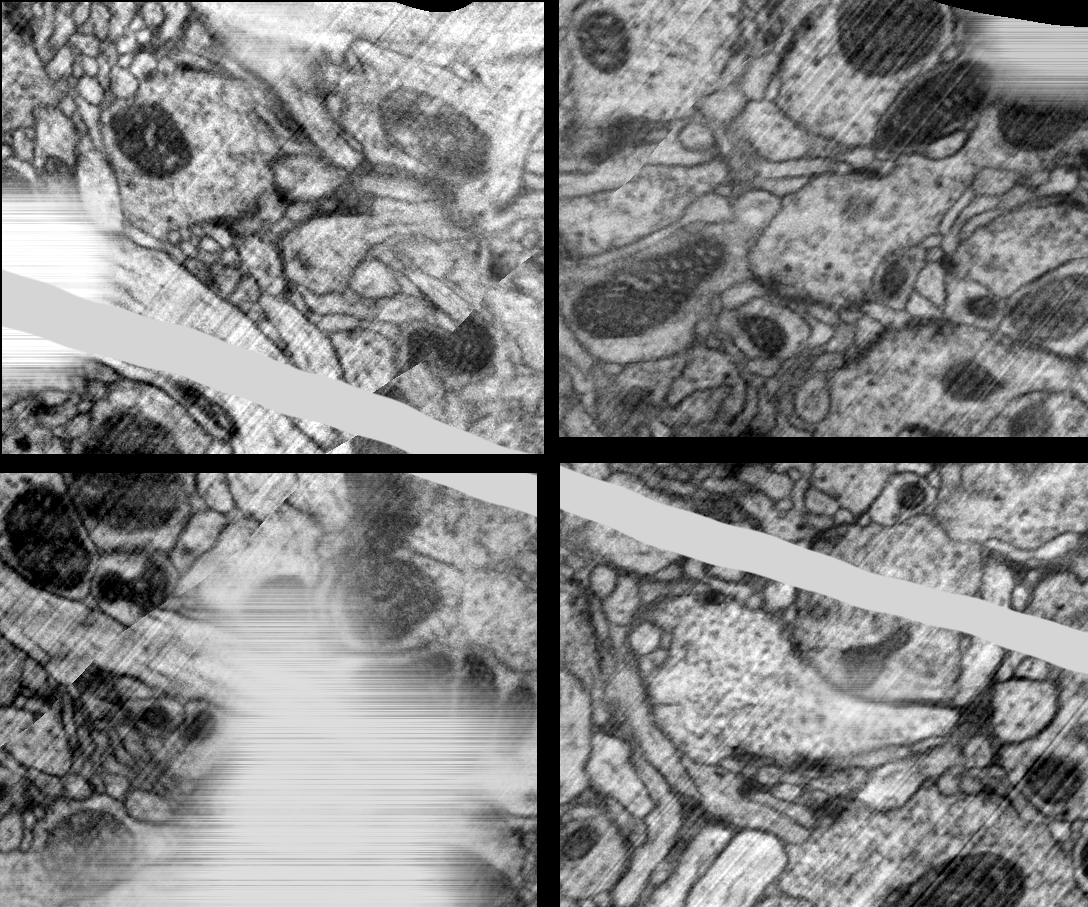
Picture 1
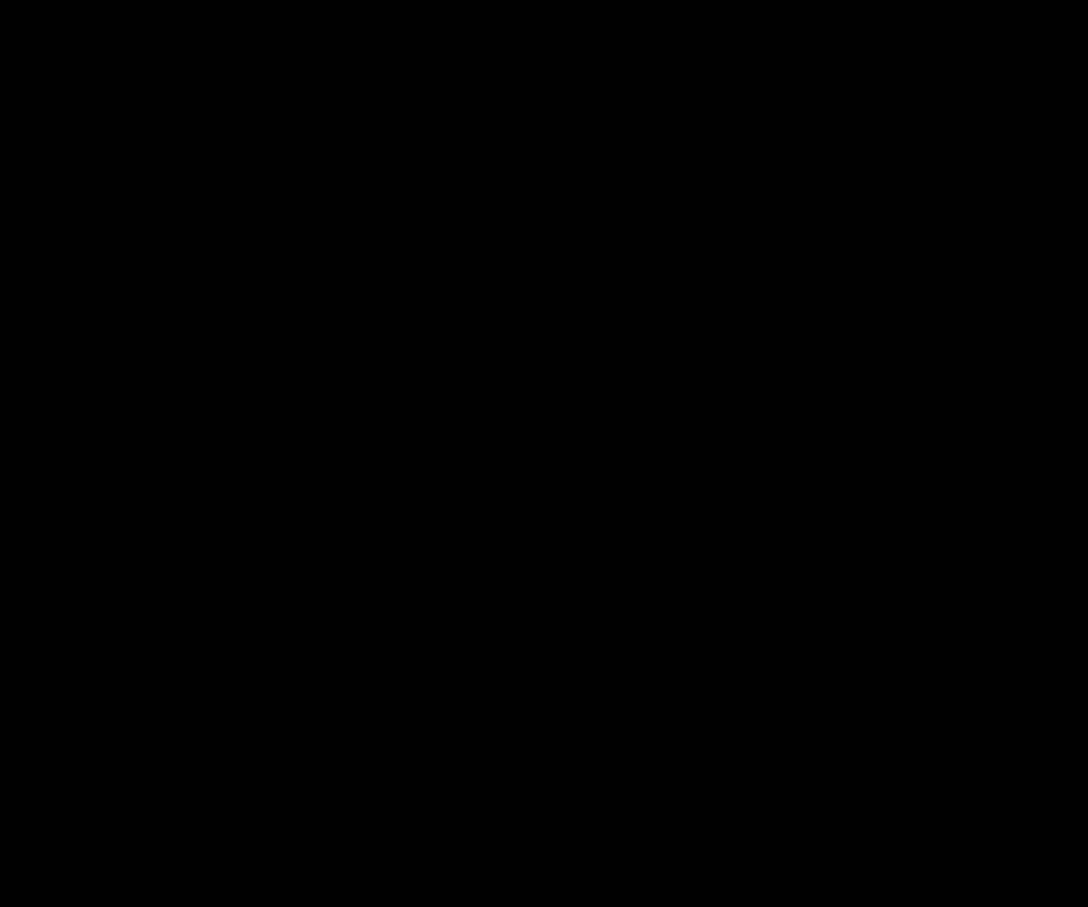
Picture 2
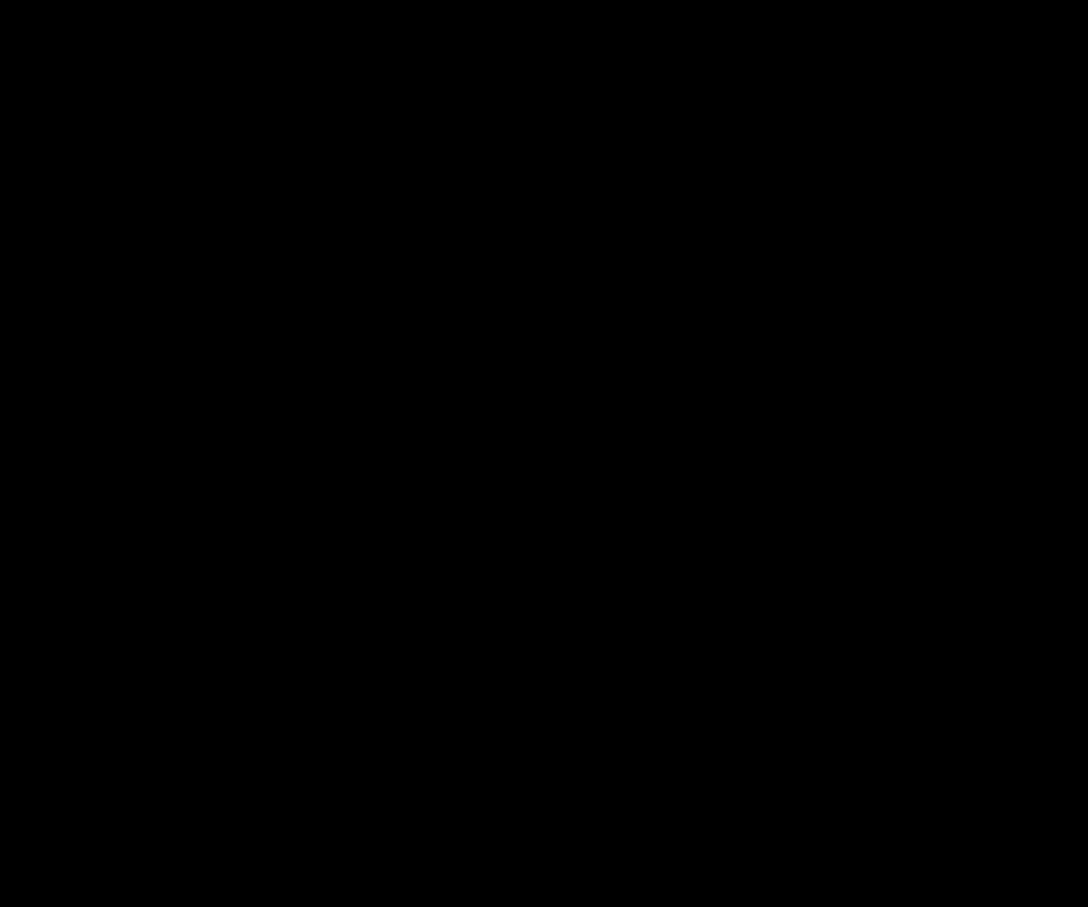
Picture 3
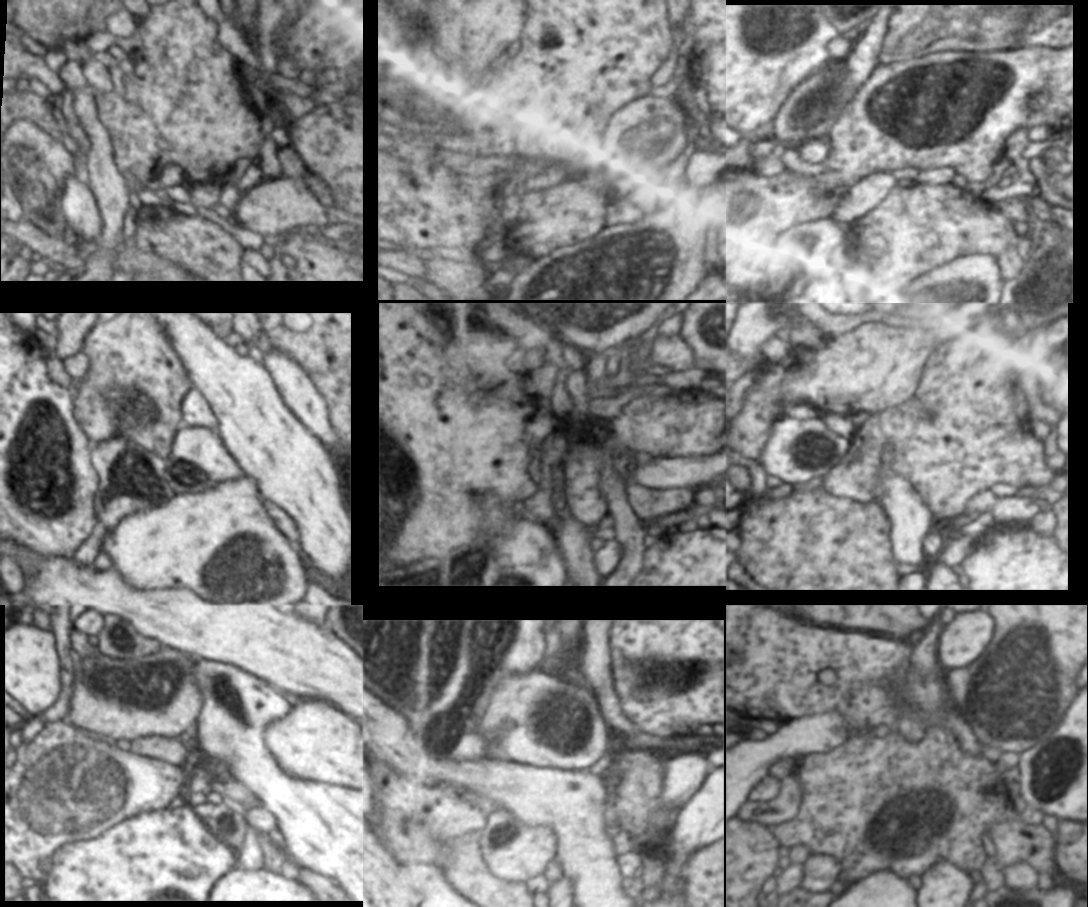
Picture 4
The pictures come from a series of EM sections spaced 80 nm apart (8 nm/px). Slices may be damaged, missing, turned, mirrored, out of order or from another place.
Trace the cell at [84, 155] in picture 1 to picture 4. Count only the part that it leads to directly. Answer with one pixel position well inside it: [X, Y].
[80, 206]

